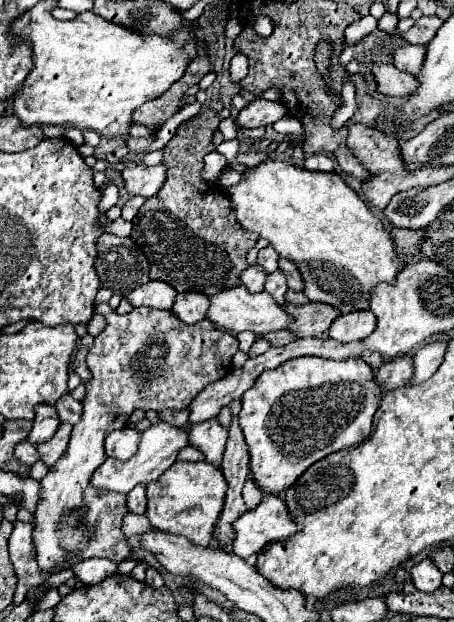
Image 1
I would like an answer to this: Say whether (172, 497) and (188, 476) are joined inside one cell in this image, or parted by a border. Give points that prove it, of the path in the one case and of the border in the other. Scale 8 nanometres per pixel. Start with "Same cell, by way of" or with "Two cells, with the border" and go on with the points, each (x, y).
Same cell, by way of (176, 486)

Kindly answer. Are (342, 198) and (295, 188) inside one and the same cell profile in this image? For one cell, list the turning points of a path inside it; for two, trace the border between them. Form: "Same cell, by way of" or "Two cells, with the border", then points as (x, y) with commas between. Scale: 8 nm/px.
Same cell, by way of (318, 201)

